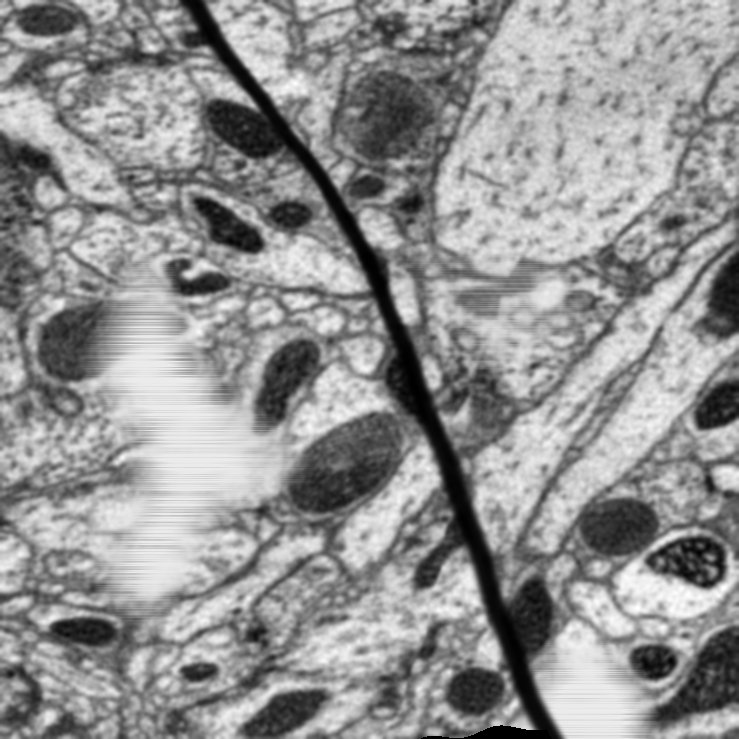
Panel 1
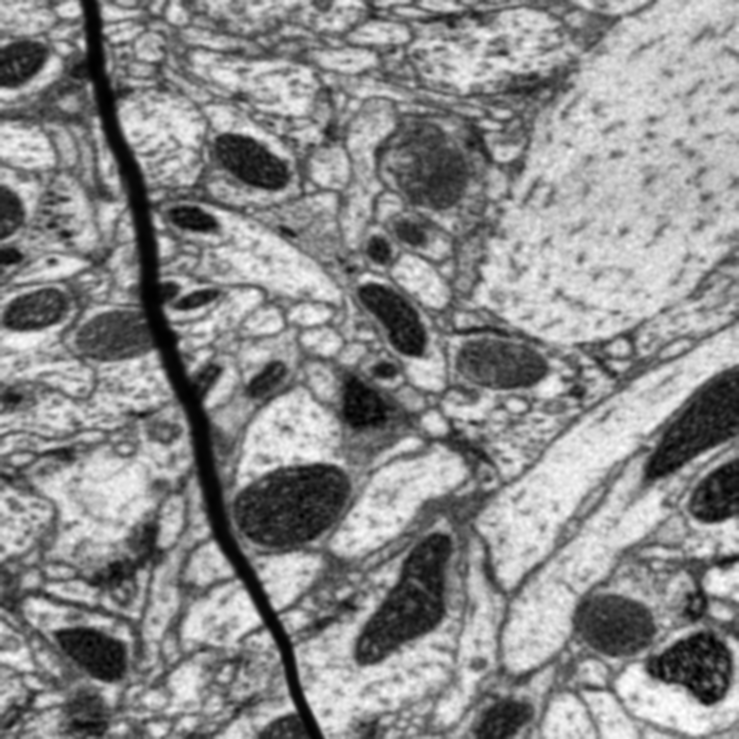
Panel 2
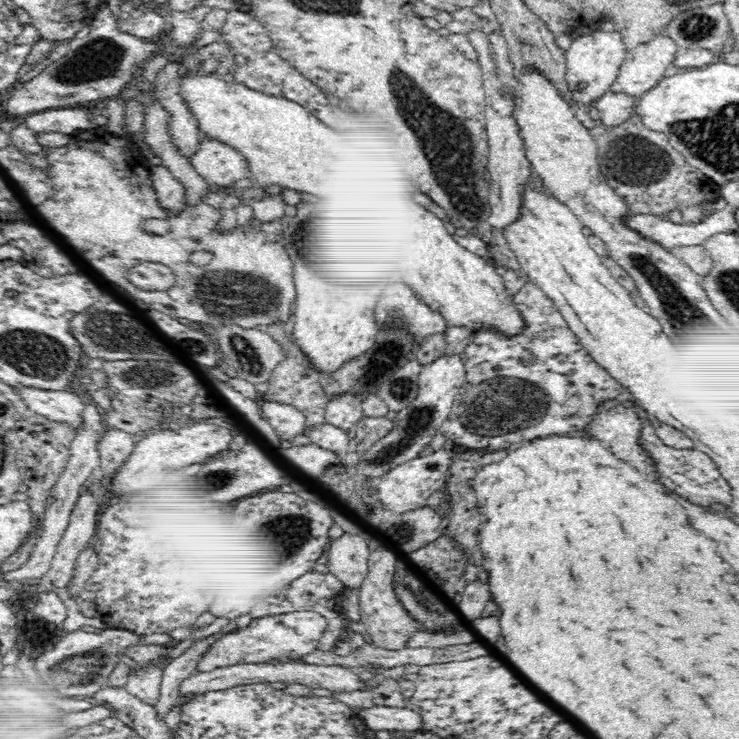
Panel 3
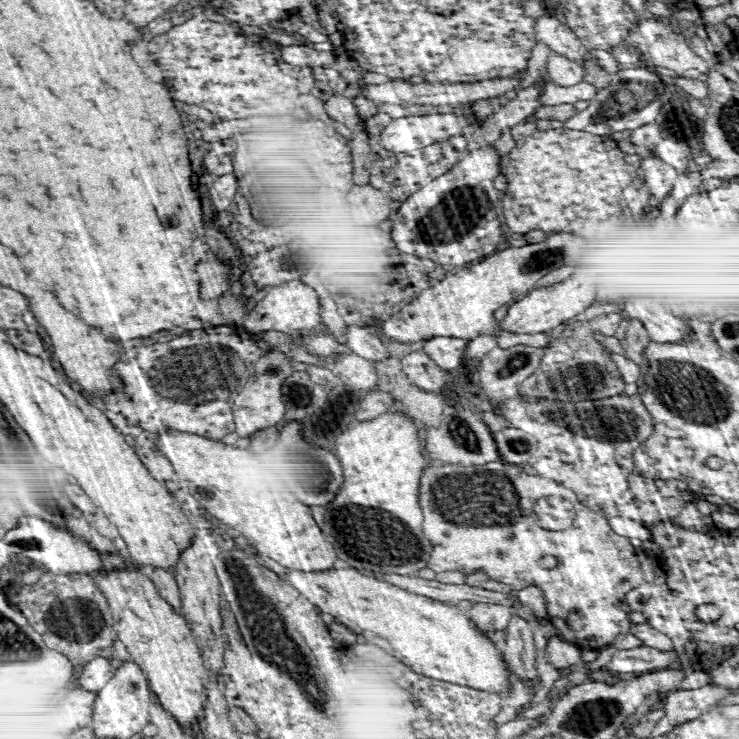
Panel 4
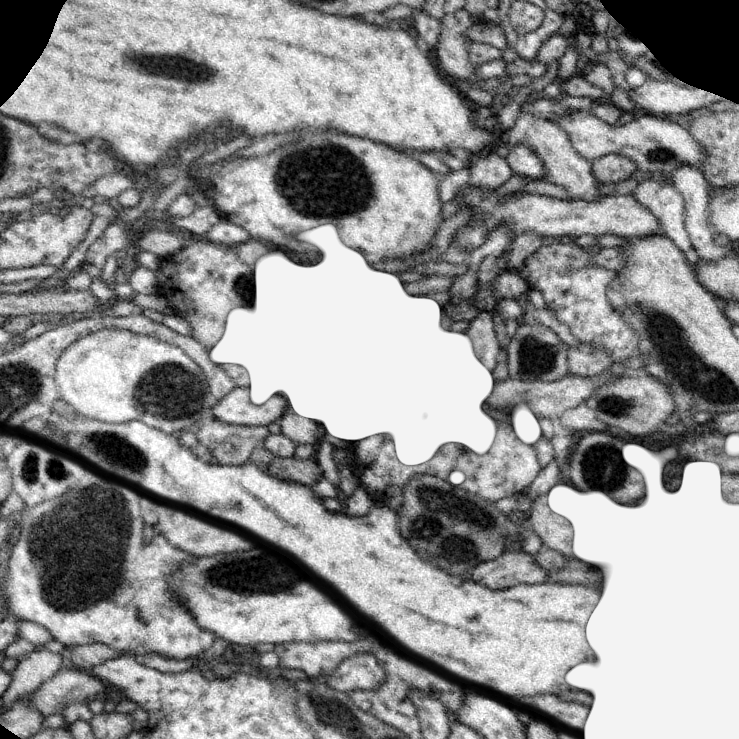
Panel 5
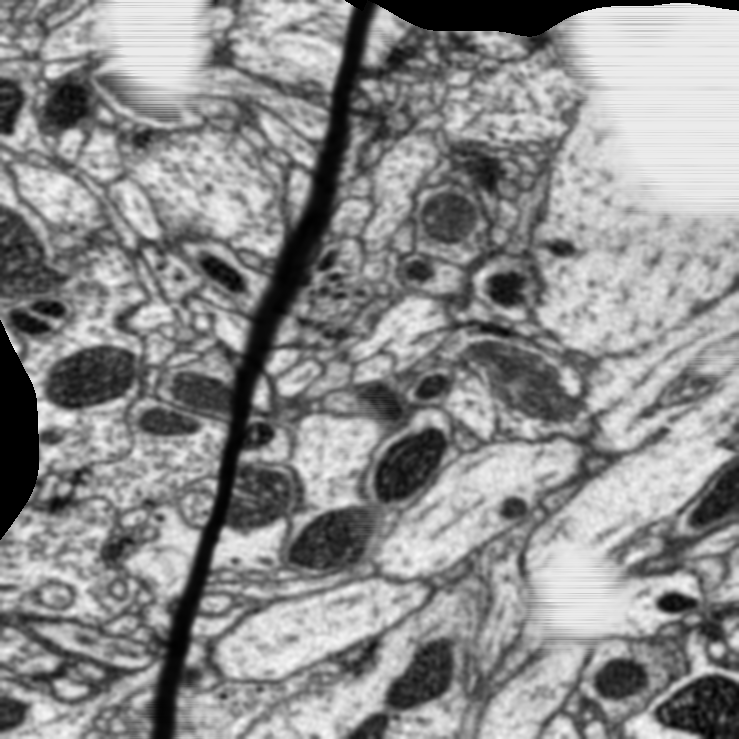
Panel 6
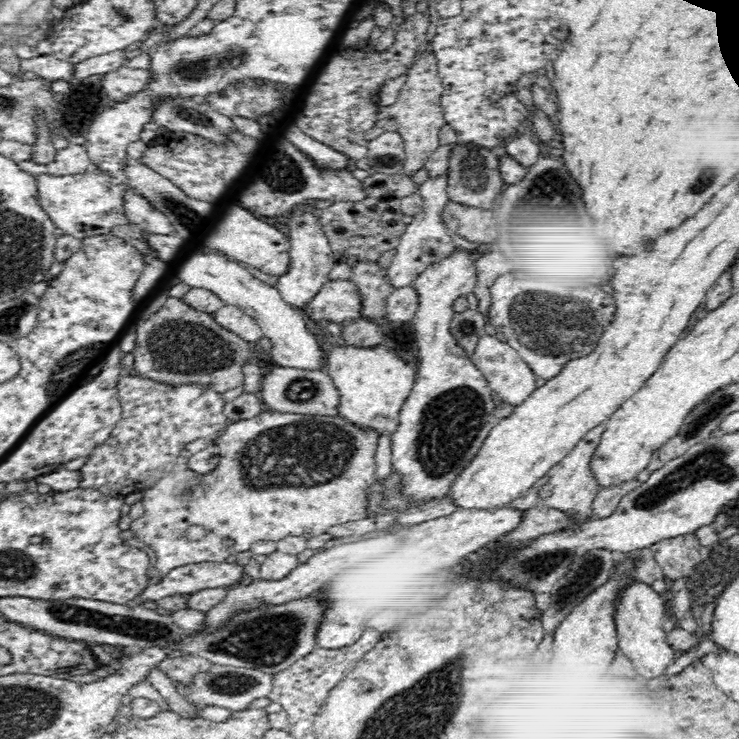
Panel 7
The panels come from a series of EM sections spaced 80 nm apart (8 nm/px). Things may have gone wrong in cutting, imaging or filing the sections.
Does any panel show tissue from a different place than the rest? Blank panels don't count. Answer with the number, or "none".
5

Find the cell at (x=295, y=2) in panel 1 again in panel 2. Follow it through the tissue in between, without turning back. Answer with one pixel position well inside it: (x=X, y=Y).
(x=380, y=32)

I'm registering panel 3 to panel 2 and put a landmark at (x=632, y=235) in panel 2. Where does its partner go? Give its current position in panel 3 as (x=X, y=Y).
(x=607, y=542)

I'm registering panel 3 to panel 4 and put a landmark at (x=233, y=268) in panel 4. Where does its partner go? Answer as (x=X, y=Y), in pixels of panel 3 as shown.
(x=461, y=520)

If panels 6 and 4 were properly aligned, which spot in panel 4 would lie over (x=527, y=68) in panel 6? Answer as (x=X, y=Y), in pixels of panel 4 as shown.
(x=220, y=34)

